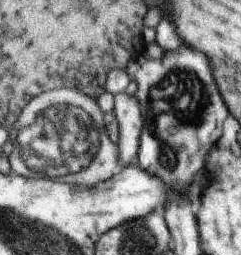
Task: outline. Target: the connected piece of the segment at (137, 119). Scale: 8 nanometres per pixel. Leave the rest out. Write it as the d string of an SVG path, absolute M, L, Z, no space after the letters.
M121 92L113 96L113 115L118 125L118 139L115 145L118 162L123 167L137 157L138 143L141 141L141 131L145 128L145 120L134 95L129 96Z

